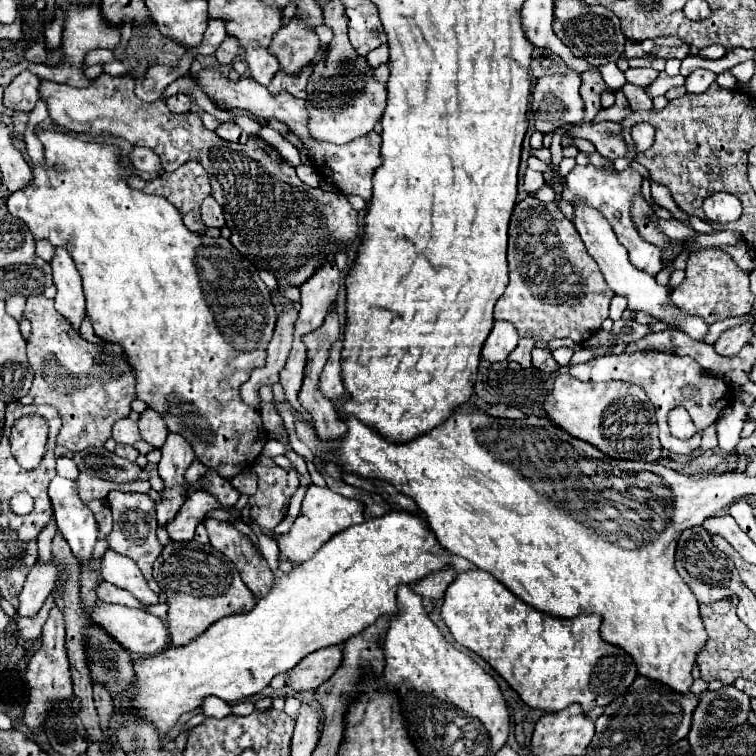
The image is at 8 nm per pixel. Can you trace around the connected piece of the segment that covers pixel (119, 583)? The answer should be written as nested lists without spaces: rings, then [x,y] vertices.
[[[107,550],[103,554],[99,576],[101,580],[131,592],[141,604],[157,604],[157,594],[147,586],[147,580],[143,578],[137,564],[115,550]]]

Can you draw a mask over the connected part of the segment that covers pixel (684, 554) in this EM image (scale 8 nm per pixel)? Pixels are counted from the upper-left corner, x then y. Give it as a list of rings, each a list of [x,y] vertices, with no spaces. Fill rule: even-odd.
[[[693,526],[681,534],[679,544],[677,544],[675,566],[677,566],[677,572],[681,574],[681,578],[685,580],[685,584],[697,596],[699,604],[709,604],[709,602],[721,600],[725,596],[745,596],[749,592],[743,586],[733,560],[727,558],[723,552],[719,552],[713,546],[711,536],[701,526]]]

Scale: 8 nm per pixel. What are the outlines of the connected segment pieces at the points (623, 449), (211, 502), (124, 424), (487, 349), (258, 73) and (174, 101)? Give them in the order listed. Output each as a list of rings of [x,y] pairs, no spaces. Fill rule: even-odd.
[[[565,372],[555,378],[555,386],[545,400],[543,410],[555,426],[587,444],[593,444],[609,458],[639,462],[657,462],[661,458],[663,448],[659,444],[655,408],[637,384],[615,380],[585,384]]]
[[[195,490],[193,494],[189,494],[185,504],[177,512],[177,516],[167,524],[169,538],[179,540],[179,542],[191,540],[193,534],[195,534],[197,524],[203,522],[205,514],[213,508],[219,508],[219,502],[209,492]]]
[[[129,418],[119,420],[119,422],[113,426],[113,440],[115,440],[115,442],[121,442],[121,444],[135,444],[137,440],[141,440],[137,422],[133,422],[133,420],[129,420]]]
[[[495,322],[491,334],[483,344],[481,358],[487,362],[503,362],[515,350],[517,342],[519,342],[519,334],[511,326],[511,322]]]
[[[247,48],[245,56],[249,64],[249,76],[259,84],[269,84],[279,70],[279,62],[269,54],[267,48]]]
[[[175,94],[175,96],[167,98],[165,104],[175,114],[183,114],[183,112],[189,112],[191,110],[191,98],[187,94]]]

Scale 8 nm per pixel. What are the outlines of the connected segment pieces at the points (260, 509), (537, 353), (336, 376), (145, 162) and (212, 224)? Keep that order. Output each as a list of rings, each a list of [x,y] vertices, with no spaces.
[[[259,460],[255,472],[259,476],[259,488],[251,518],[263,532],[271,532],[287,514],[289,498],[299,488],[299,474],[295,470],[283,470],[271,460]]]
[[[533,348],[533,366],[545,374],[551,374],[555,370],[559,370],[559,364],[555,362],[555,358],[551,356],[549,350],[541,350],[541,348]]]
[[[337,342],[331,348],[331,358],[329,358],[329,362],[321,374],[319,390],[329,400],[335,400],[335,396],[345,394],[343,380],[341,380],[341,342]]]
[[[133,148],[129,152],[129,160],[141,172],[155,172],[157,174],[161,170],[159,156],[155,152],[151,152],[149,148]]]
[[[207,196],[203,206],[201,206],[201,216],[203,216],[203,222],[209,226],[209,228],[223,228],[225,226],[225,218],[223,218],[223,210],[221,206],[217,204],[217,200],[213,196]]]

